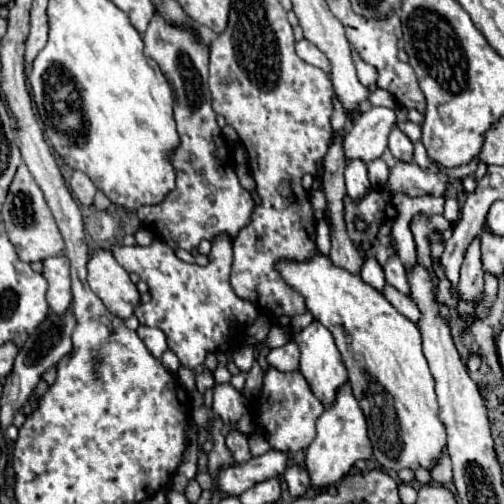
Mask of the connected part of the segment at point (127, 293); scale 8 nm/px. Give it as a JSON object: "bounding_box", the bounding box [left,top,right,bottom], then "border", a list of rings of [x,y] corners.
{"bounding_box":[88,250,140,320],"border":[[[98,250],[90,258],[88,286],[104,302],[106,310],[122,320],[130,318],[140,306],[140,292],[136,284],[116,262],[116,258],[106,250]]]}

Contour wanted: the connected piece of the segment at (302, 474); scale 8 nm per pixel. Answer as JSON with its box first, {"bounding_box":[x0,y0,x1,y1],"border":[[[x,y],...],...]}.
{"bounding_box":[284,464,310,496],"border":[[[290,464],[284,472],[284,478],[288,482],[288,490],[292,496],[302,496],[306,494],[306,490],[310,488],[310,478],[308,472],[304,470],[304,466],[300,464]]]}

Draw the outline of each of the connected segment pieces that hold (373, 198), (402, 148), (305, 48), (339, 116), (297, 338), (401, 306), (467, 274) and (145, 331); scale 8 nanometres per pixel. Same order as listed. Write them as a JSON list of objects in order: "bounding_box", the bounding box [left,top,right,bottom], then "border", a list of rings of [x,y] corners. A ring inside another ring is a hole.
[{"bounding_box":[344,188,398,266],"border":[[[372,188],[370,194],[364,196],[362,200],[358,200],[358,202],[350,200],[348,196],[344,196],[344,222],[346,222],[346,232],[352,238],[354,246],[358,248],[358,252],[360,252],[360,256],[364,260],[366,258],[374,258],[374,260],[378,260],[380,266],[384,266],[390,260],[390,256],[396,254],[396,244],[394,244],[394,236],[392,236],[392,224],[396,222],[396,218],[398,218],[398,212],[396,212],[396,208],[392,204],[392,198],[382,188]],[[356,214],[362,214],[362,218],[366,218],[366,222],[370,224],[370,228],[368,228],[366,234],[354,230],[354,224],[352,222],[354,222],[354,216]]]},{"bounding_box":[390,128,414,162],"border":[[[394,128],[390,132],[390,152],[396,160],[400,162],[412,162],[412,152],[414,152],[414,144],[410,142],[410,138],[400,130],[400,128]]]},{"bounding_box":[296,40,330,74],"border":[[[300,40],[300,42],[296,42],[296,50],[298,50],[298,56],[302,60],[306,60],[308,64],[312,64],[312,66],[324,70],[326,74],[330,74],[330,60],[326,58],[326,54],[322,50],[318,50],[318,46],[314,46],[308,40]]]},{"bounding_box":[332,96,346,132],"border":[[[334,96],[334,114],[332,114],[332,128],[334,128],[334,132],[338,132],[340,128],[344,128],[344,124],[346,124],[344,108],[342,108],[340,100],[338,100],[338,96]]]},{"bounding_box":[294,322,348,408],"border":[[[312,322],[308,328],[300,330],[294,334],[294,342],[300,348],[300,372],[306,378],[306,382],[310,384],[314,396],[326,406],[330,408],[336,402],[336,396],[340,392],[340,388],[348,382],[346,378],[346,368],[342,366],[342,358],[338,354],[338,348],[334,344],[334,338],[330,334],[330,330],[326,330],[320,322]]]},{"bounding_box":[384,284,420,324],"border":[[[386,284],[386,290],[384,290],[384,296],[386,296],[386,300],[400,312],[400,314],[404,314],[410,322],[414,322],[414,324],[418,324],[420,322],[420,310],[418,310],[418,306],[414,304],[414,300],[410,298],[410,296],[404,296],[404,294],[400,294],[398,290],[394,290],[392,286],[388,286]]]},{"bounding_box":[458,238,484,300],"border":[[[474,238],[464,256],[458,294],[460,294],[460,298],[474,300],[474,298],[480,298],[482,292],[484,292],[484,268],[482,268],[480,238]]]},{"bounding_box":[136,326,168,358],"border":[[[140,326],[136,332],[138,332],[140,340],[146,344],[148,352],[150,352],[154,358],[162,358],[162,354],[168,350],[168,346],[166,346],[166,336],[162,334],[162,330],[150,328],[150,326]]]}]

